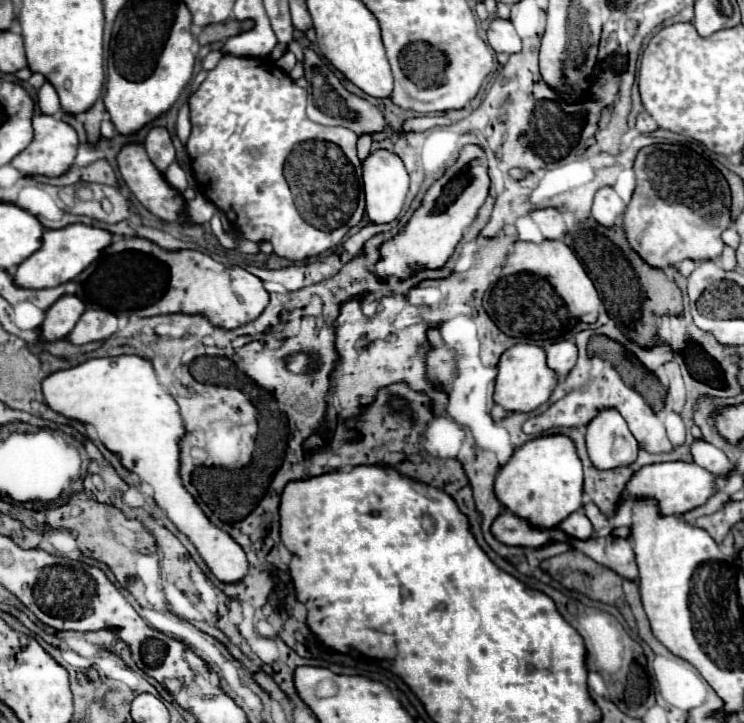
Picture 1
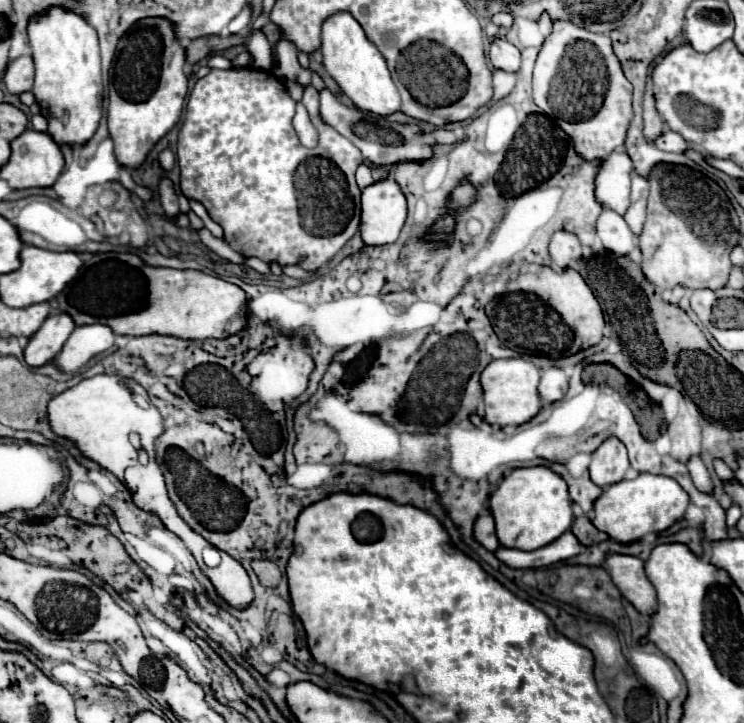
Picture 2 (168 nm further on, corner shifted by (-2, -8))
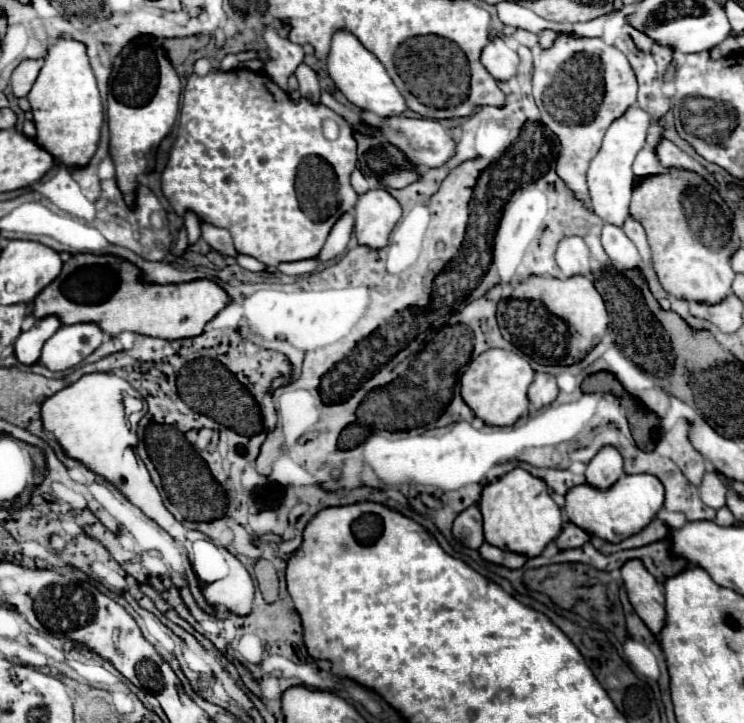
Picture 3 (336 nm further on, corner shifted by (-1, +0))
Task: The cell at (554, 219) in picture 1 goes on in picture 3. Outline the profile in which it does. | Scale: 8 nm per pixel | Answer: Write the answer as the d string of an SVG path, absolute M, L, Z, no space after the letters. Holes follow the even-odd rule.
M564 237L556 249L556 263L564 277L590 275L590 251L582 237Z

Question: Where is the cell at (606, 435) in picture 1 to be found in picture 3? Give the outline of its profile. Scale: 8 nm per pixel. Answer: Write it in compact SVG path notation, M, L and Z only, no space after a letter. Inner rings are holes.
M606 445L588 463L586 481L588 481L588 485L592 485L596 489L608 489L612 483L616 483L620 479L622 473L624 473L622 455L612 445Z

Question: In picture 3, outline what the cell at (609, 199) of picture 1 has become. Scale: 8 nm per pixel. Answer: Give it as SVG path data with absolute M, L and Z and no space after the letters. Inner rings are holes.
M604 223L602 227L602 247L614 265L632 269L640 265L640 255L636 245L626 237L622 227Z

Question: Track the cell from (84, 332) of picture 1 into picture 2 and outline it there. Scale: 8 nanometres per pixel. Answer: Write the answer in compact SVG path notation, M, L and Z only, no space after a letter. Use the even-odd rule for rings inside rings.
M83 325L77 327L75 333L65 341L59 355L53 359L57 369L63 373L75 373L85 367L95 355L113 347L115 333L107 329L107 325Z

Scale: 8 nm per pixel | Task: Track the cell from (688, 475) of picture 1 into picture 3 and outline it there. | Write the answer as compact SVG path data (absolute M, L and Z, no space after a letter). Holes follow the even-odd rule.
M622 475L610 489L594 489L592 485L578 485L566 493L566 509L572 523L586 529L588 533L602 537L610 543L620 543L622 539L642 531L664 505L664 485L658 477Z

